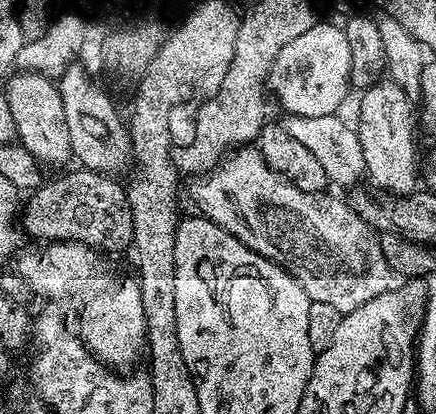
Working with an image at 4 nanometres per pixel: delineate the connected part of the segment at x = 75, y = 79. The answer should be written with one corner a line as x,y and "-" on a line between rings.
78,63
66,66
57,82
58,90
64,103
64,123
68,123
68,139
70,152
76,158
77,164
84,169
96,169
99,173
117,174
117,169
125,163
131,152
130,134
117,121
118,113
110,102
105,91
90,82
88,74

